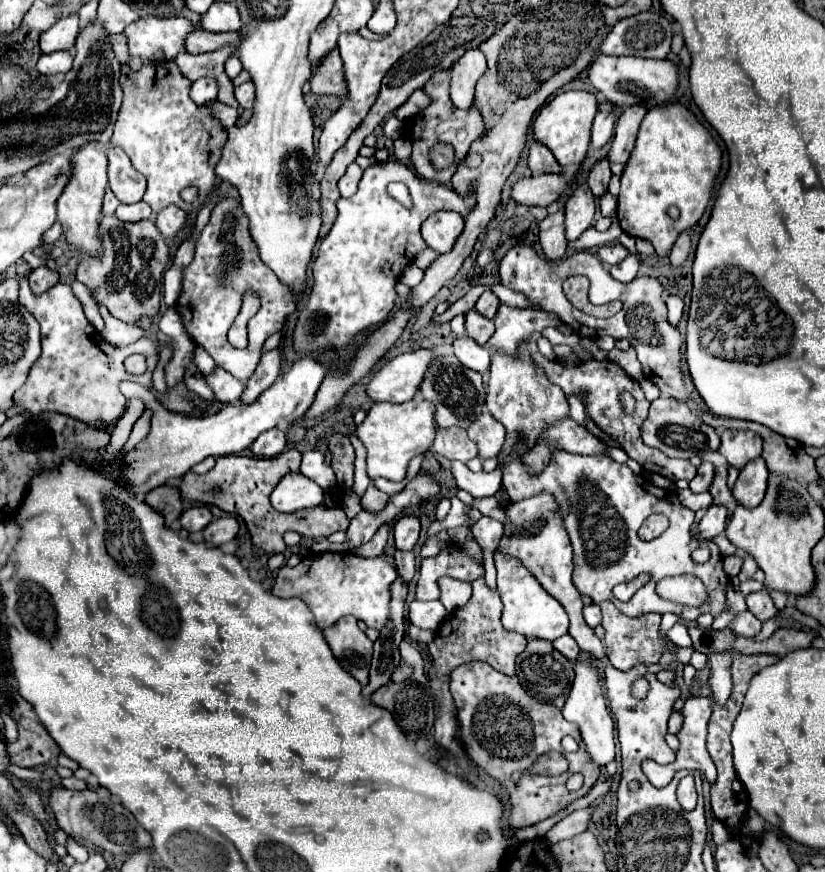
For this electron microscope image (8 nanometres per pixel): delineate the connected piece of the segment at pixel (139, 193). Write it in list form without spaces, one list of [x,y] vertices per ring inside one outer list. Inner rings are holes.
[[[111,148],[109,156],[115,156],[109,160],[109,188],[123,204],[139,202],[145,194],[145,176],[141,176],[133,164],[123,158],[125,152],[121,148]]]

